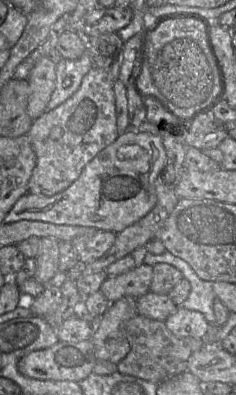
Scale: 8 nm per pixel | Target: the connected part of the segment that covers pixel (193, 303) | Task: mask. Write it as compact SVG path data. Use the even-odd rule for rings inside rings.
M167 250L159 255L147 252L143 263L150 266L157 263L168 263L177 268L191 285L190 293L180 307L199 311L211 326L214 324L213 302L216 299L216 294L214 293L213 282L201 279L186 261L174 256Z

